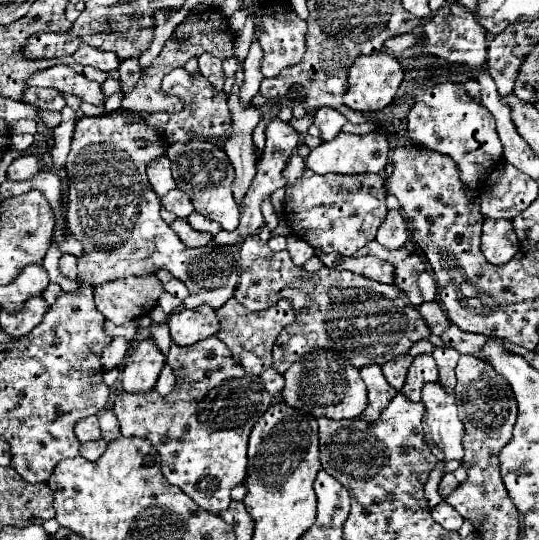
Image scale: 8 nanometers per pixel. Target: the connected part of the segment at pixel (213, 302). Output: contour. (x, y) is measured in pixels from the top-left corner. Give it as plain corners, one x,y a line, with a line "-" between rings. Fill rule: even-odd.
123,108
101,118
81,116
75,124
71,152
67,156
67,226
73,238
83,242
83,246
103,248
87,250
79,258
79,280
95,286
127,274
143,274
165,268
189,288
189,308
209,304
217,310
233,298
239,284
237,248
213,242
189,248
173,234
169,224
165,224
159,216
159,196
151,190
145,176
145,164
161,154
145,154
145,150
139,150
135,146
137,136
155,142
155,138
159,138
159,130
147,126
145,118
135,118
131,110

